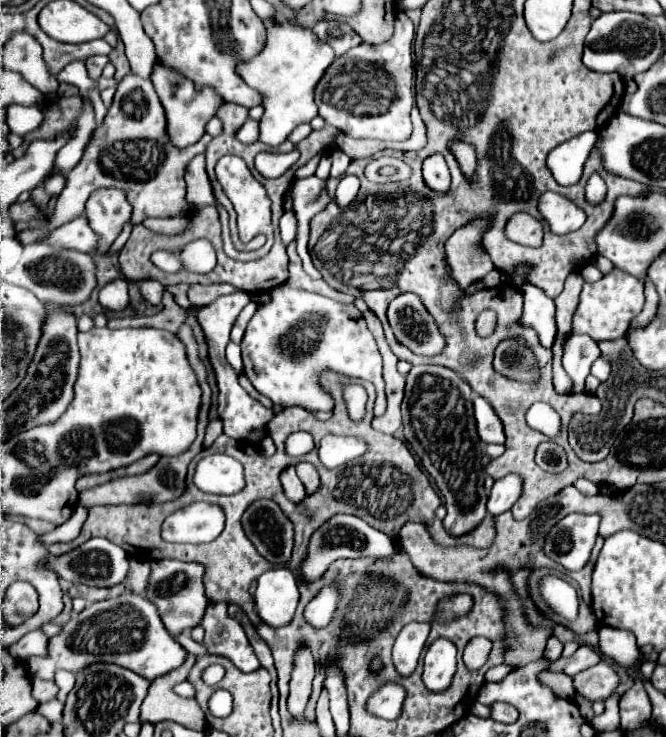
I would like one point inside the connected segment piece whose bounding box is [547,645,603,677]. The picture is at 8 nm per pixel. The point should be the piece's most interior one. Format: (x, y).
(584, 657)

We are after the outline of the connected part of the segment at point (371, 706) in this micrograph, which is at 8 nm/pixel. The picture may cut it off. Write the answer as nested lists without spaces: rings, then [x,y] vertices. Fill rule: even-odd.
[[[389,681],[371,693],[371,697],[367,701],[367,711],[373,713],[375,717],[395,720],[401,715],[404,701],[405,689],[393,681]]]

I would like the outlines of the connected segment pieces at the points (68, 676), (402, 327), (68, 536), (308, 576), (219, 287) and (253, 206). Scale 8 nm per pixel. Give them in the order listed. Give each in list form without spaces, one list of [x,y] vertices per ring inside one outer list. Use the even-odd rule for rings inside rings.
[[[59,670],[55,674],[54,679],[57,687],[59,687],[57,699],[61,702],[65,702],[68,693],[75,685],[75,675],[65,670]]]
[[[403,293],[391,301],[387,319],[395,337],[417,355],[437,355],[445,345],[431,315],[413,293]]]
[[[77,507],[69,521],[65,521],[65,523],[59,525],[59,527],[55,527],[51,533],[41,535],[39,541],[45,543],[45,547],[47,547],[47,545],[57,543],[57,541],[71,541],[71,539],[75,539],[75,537],[79,535],[79,531],[81,531],[81,525],[85,523],[85,517],[87,517],[87,509]]]
[[[333,515],[329,521],[325,521],[313,535],[309,541],[309,549],[307,549],[307,557],[301,563],[301,575],[305,583],[315,583],[319,581],[325,571],[329,569],[329,565],[337,559],[343,557],[391,557],[397,553],[397,545],[391,537],[387,537],[385,533],[373,529],[371,525],[367,525],[363,519],[355,517],[355,515]]]
[[[209,283],[209,285],[189,285],[187,289],[187,297],[195,307],[203,307],[205,303],[211,303],[213,299],[217,299],[219,295],[225,293],[235,293],[241,291],[229,283]]]
[[[227,155],[223,157],[221,161],[217,161],[215,165],[215,175],[217,175],[217,181],[221,183],[225,195],[229,197],[229,201],[233,203],[235,211],[237,211],[237,225],[239,225],[239,237],[241,241],[251,241],[255,235],[263,233],[267,235],[267,241],[263,249],[257,249],[253,253],[245,253],[245,251],[237,251],[231,243],[231,234],[229,228],[229,215],[223,207],[219,207],[219,221],[221,227],[223,227],[223,245],[225,245],[225,253],[231,257],[231,259],[239,259],[239,261],[251,261],[251,259],[259,259],[259,257],[265,257],[269,253],[273,243],[273,227],[271,227],[271,199],[265,191],[265,187],[251,175],[251,171],[247,169],[245,161],[241,157],[235,157],[235,155]]]

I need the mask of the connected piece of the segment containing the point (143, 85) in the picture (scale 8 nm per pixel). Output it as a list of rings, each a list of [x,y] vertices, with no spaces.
[[[129,73],[117,85],[117,93],[113,97],[113,105],[109,107],[103,125],[99,125],[89,143],[85,145],[81,161],[67,173],[65,189],[61,191],[57,205],[47,221],[39,229],[25,229],[19,233],[19,241],[23,245],[35,243],[39,235],[55,229],[85,211],[85,203],[97,189],[115,187],[123,189],[127,201],[135,207],[131,223],[137,225],[145,217],[181,217],[189,213],[189,203],[185,199],[185,181],[183,171],[187,163],[203,153],[211,141],[211,135],[203,135],[199,143],[191,147],[191,151],[175,151],[165,135],[165,111],[159,103],[159,97],[153,89],[153,83],[147,79],[137,79],[137,75]]]

